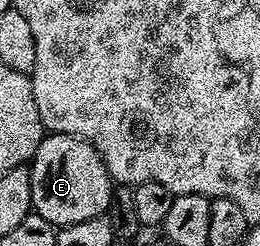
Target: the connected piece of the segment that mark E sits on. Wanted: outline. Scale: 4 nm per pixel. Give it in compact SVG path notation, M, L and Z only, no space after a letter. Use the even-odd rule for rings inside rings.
M45 134L30 160L30 170L32 173L32 211L41 215L46 221L50 221L57 229L78 225L78 221L101 218L112 206L114 180L108 176L108 170L100 154L77 135Z

